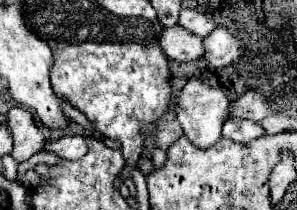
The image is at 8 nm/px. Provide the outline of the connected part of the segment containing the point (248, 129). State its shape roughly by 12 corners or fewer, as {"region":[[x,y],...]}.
{"region":[[226,121],[226,137],[248,143],[264,129],[254,121]]}

